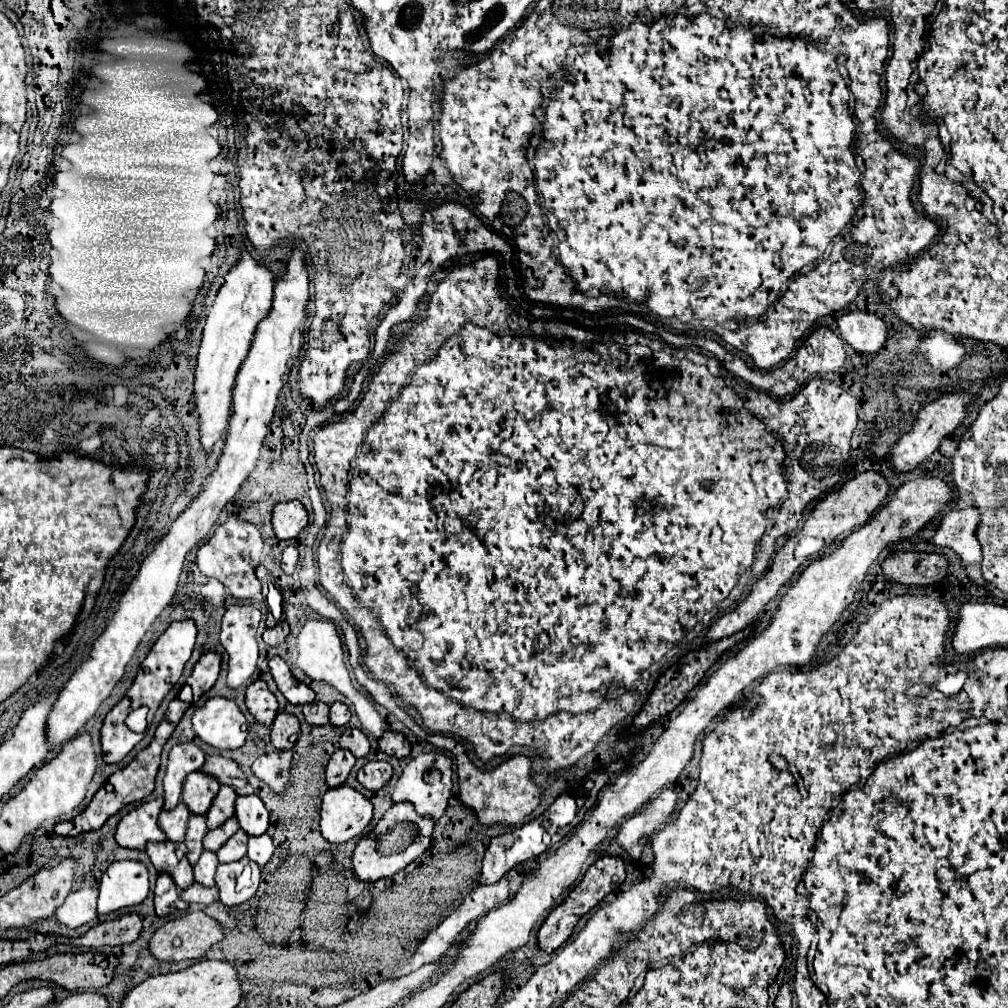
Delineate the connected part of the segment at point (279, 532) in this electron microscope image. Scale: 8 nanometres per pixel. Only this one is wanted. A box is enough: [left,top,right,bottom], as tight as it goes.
[273,501,309,539]

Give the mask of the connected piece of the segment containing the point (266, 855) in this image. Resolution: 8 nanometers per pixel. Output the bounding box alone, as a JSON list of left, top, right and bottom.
[247,833,275,867]

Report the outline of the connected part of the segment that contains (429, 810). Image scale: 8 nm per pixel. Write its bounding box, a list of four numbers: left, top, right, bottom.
[391,751,453,819]

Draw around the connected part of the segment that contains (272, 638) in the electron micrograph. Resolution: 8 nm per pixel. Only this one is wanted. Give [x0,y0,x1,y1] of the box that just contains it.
[263,621,289,647]

